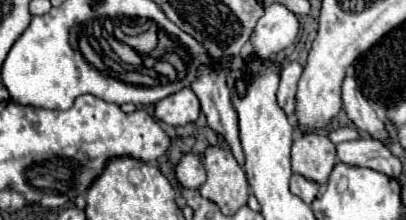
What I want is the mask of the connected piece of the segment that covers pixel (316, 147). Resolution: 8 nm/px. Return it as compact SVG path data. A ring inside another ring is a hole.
M305 132L293 142L291 150L293 172L325 186L335 164L337 164L335 144L325 134Z

